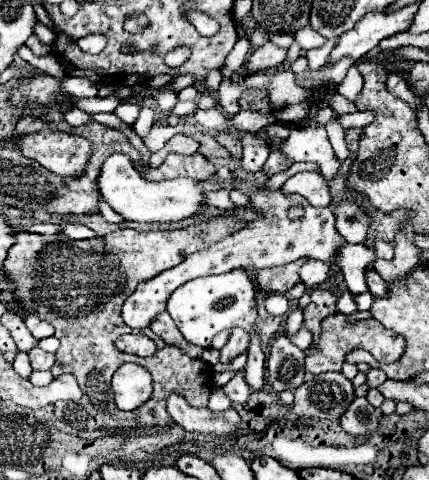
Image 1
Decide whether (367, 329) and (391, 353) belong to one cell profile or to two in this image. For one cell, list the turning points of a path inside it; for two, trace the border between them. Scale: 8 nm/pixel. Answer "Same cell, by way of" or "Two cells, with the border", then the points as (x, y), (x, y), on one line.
Same cell, by way of (380, 339)

